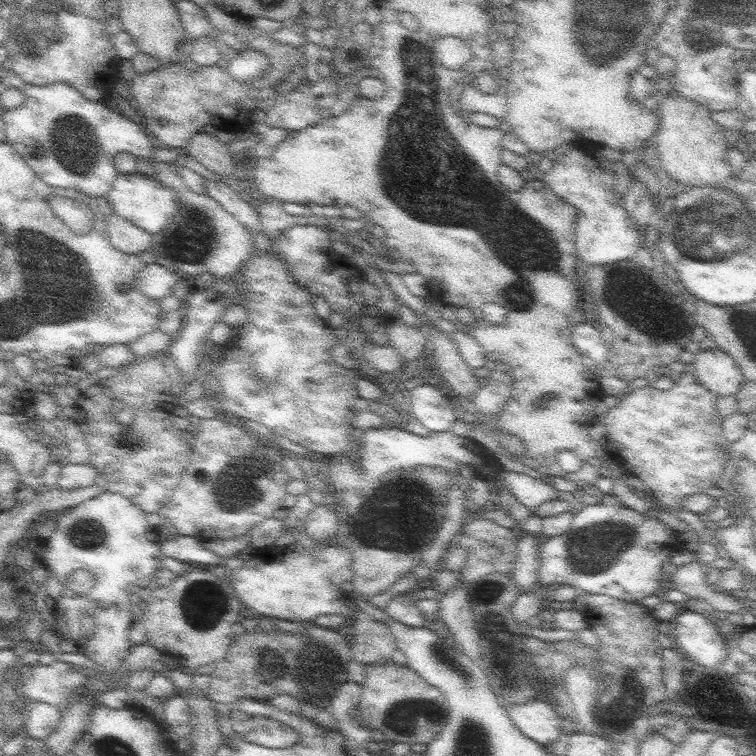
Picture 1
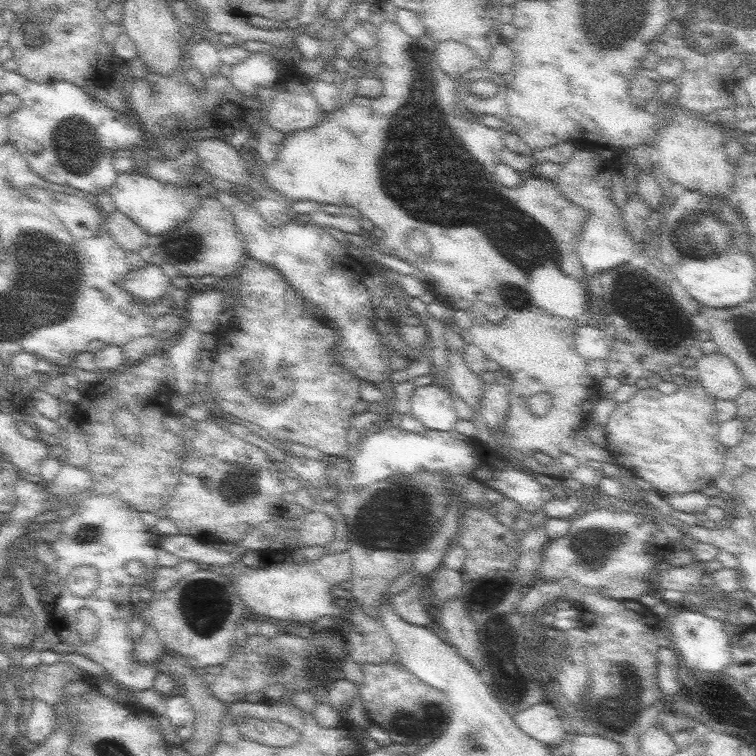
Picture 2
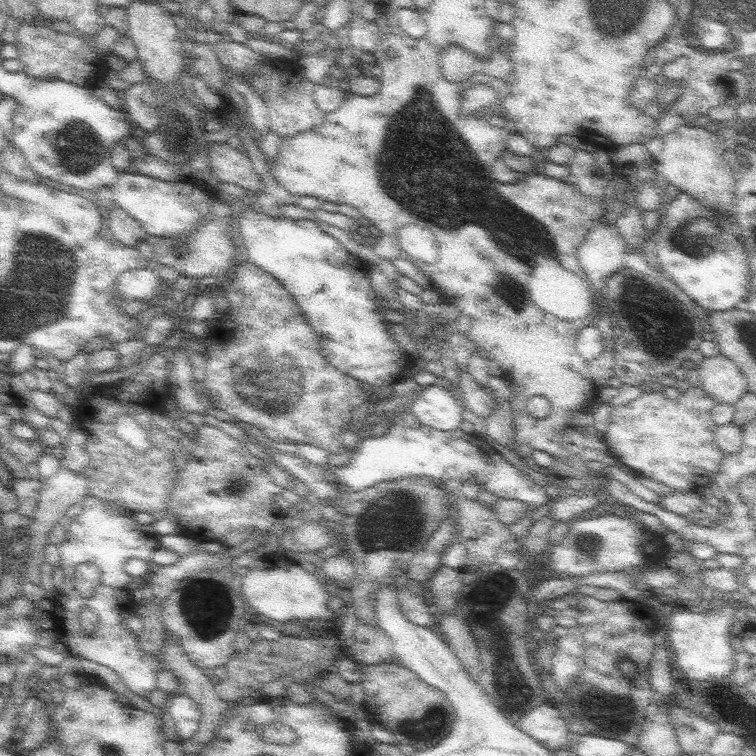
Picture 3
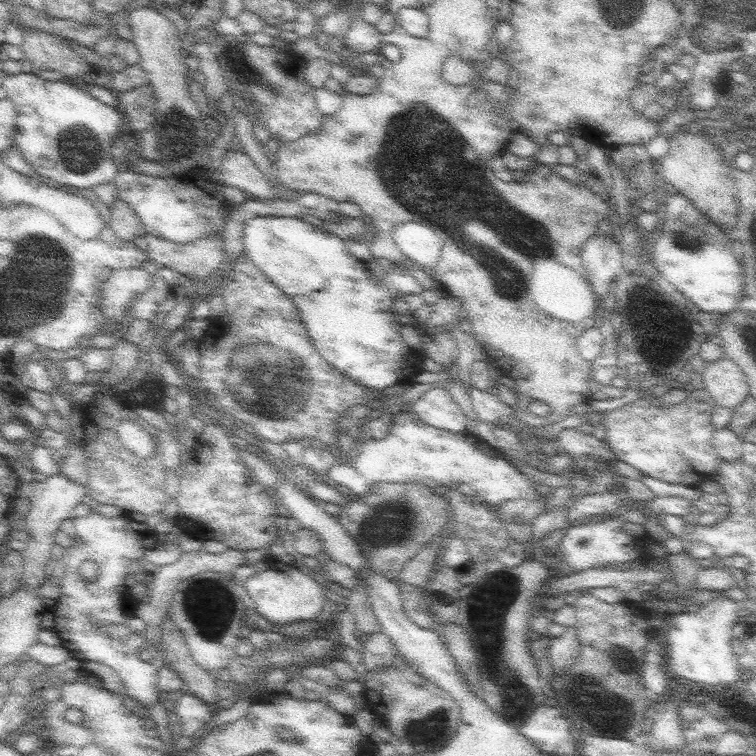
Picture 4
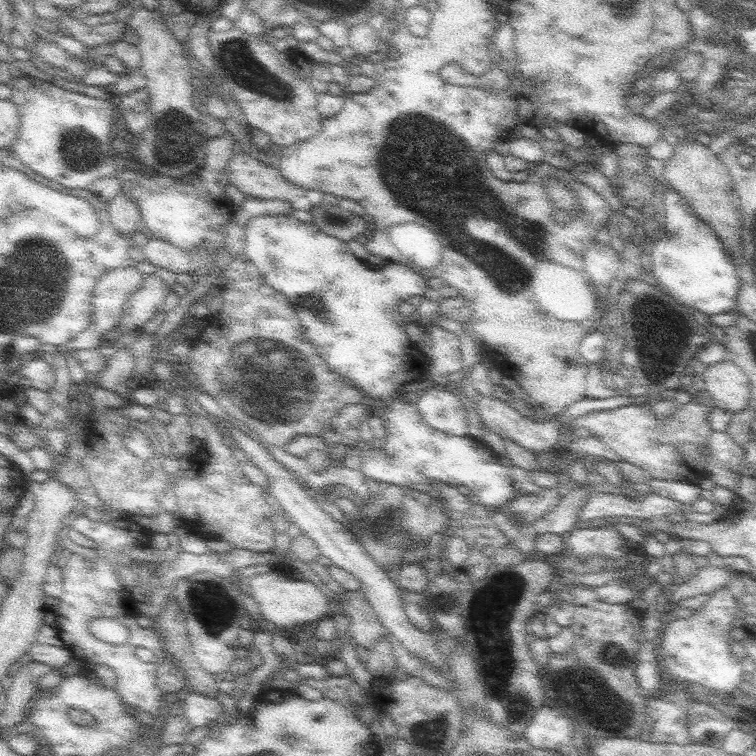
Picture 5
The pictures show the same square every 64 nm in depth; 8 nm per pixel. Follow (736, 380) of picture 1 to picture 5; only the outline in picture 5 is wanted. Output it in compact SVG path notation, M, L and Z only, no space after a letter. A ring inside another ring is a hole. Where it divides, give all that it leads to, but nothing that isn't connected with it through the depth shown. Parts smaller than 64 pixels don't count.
M731 360L717 362L703 370L701 380L707 394L715 402L715 408L727 410L731 414L743 410L751 402L749 376Z

